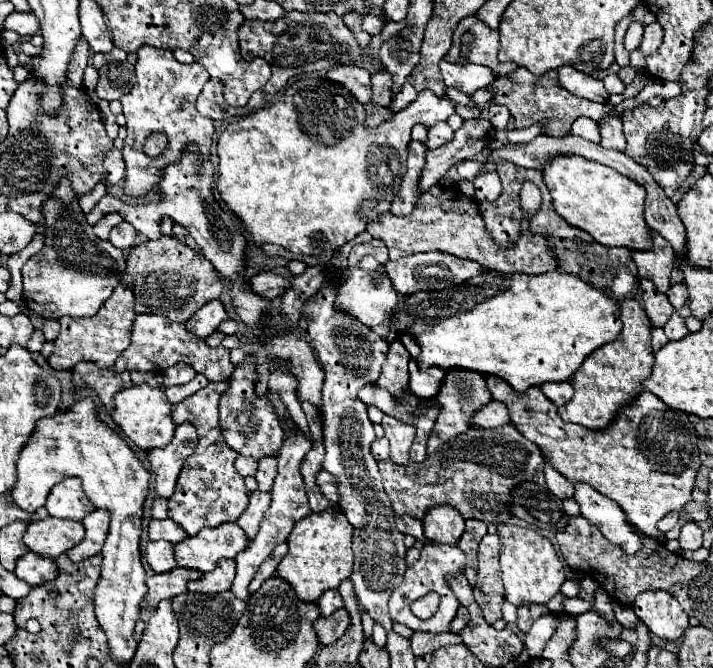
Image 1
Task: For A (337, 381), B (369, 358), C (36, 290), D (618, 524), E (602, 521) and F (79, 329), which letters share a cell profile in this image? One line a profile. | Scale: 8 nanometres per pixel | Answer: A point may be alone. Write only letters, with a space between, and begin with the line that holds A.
A B
C
D E
F

